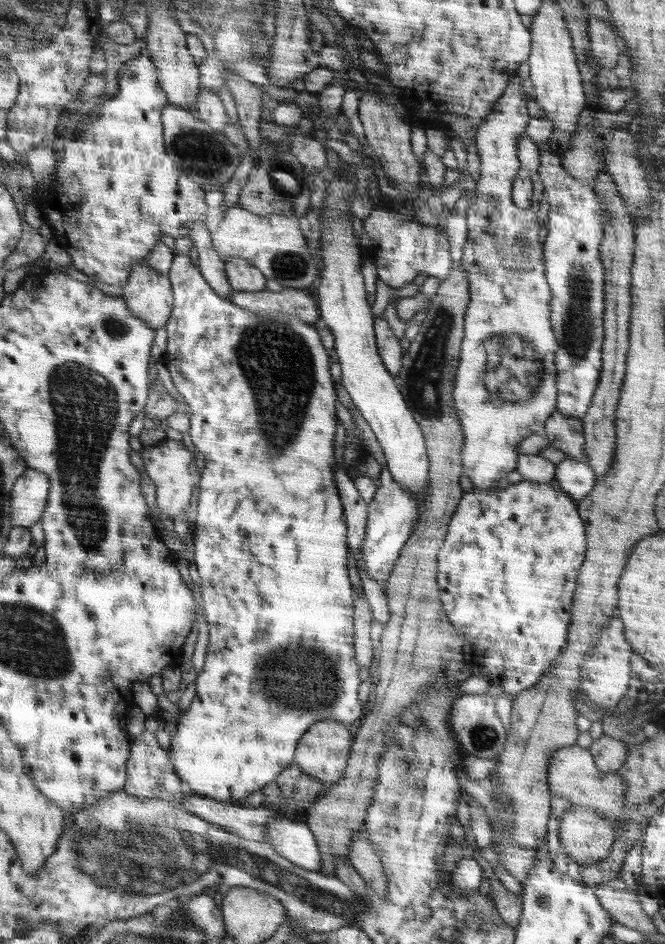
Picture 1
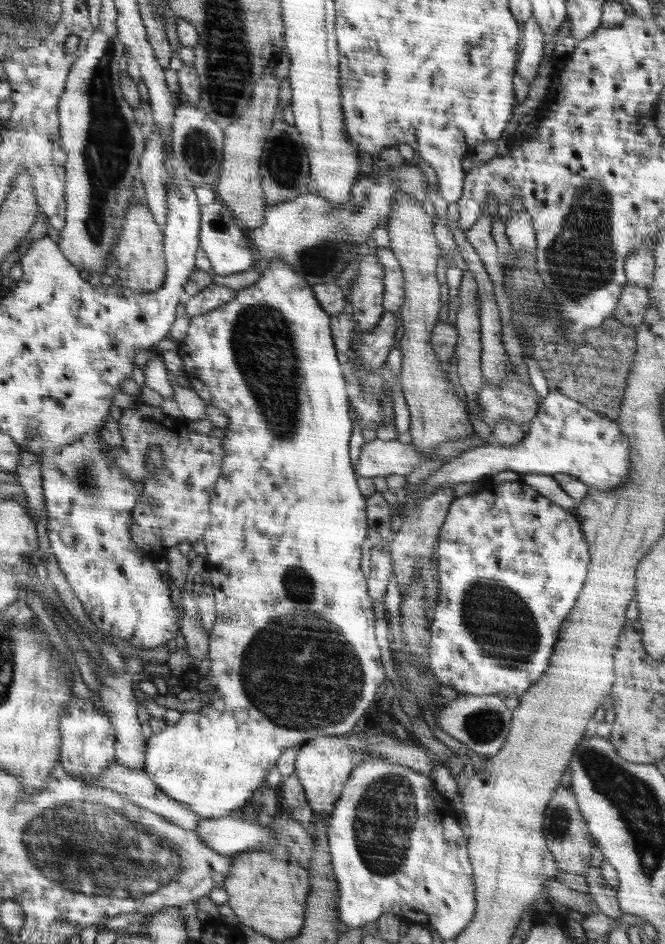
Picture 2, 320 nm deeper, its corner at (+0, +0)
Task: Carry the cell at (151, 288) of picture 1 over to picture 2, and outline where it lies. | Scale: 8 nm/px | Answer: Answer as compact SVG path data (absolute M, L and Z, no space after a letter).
M135 193L132 204L124 217L126 224L121 238L110 254L111 259L106 273L112 276L117 284L130 287L144 295L160 290L167 281L169 264L167 263L165 232L157 221L149 202L142 202Z

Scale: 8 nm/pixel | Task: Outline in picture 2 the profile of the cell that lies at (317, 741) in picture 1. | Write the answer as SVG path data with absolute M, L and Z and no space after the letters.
M323 736L307 741L297 750L295 776L302 784L307 804L314 812L331 813L346 788L352 770L352 749L348 736Z

